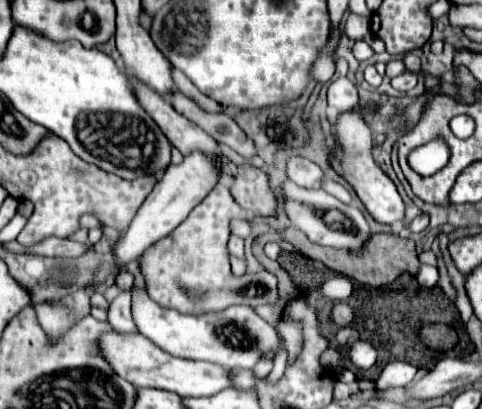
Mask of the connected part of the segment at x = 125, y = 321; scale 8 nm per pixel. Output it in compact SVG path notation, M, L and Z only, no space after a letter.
M122 290L108 308L108 322L122 332L136 332L136 326L132 322L132 314L130 314L130 290Z

